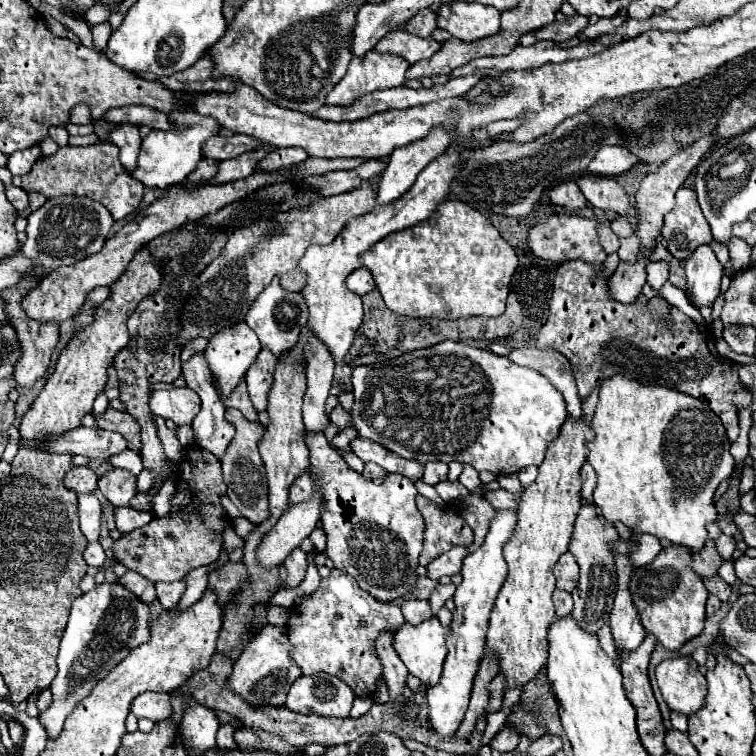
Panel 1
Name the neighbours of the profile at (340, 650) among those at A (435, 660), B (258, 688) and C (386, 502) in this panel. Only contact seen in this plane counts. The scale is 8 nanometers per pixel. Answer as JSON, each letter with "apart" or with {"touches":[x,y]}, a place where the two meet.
{"A":{"touches":[399,627]},"B":{"touches":[292,650]},"C":{"touches":[361,587]}}

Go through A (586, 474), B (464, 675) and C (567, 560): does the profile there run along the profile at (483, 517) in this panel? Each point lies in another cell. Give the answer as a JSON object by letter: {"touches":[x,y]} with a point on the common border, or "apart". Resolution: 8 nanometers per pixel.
{"A":"apart","B":{"touches":[486,534]},"C":"apart"}

